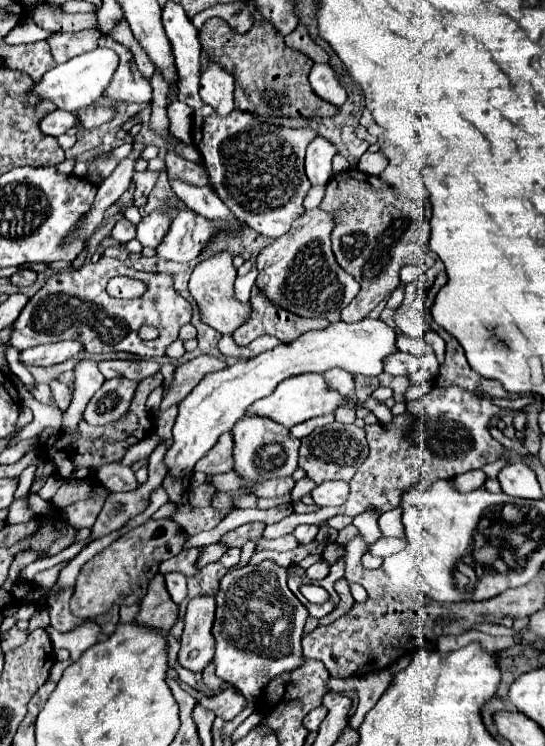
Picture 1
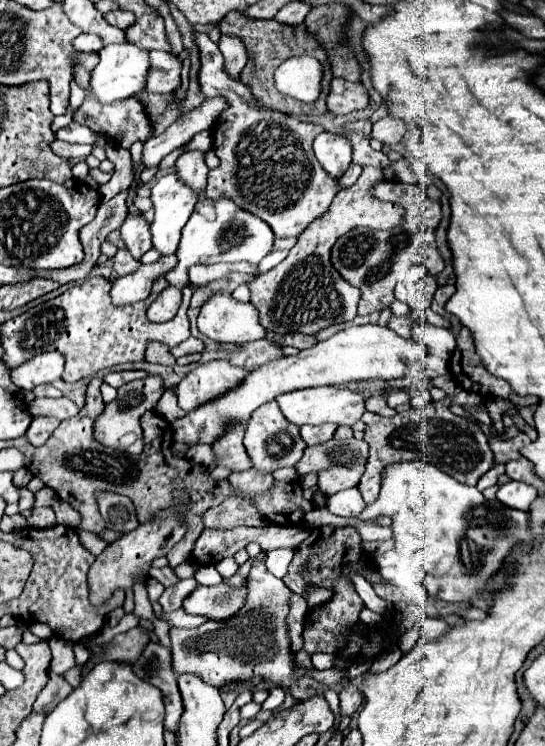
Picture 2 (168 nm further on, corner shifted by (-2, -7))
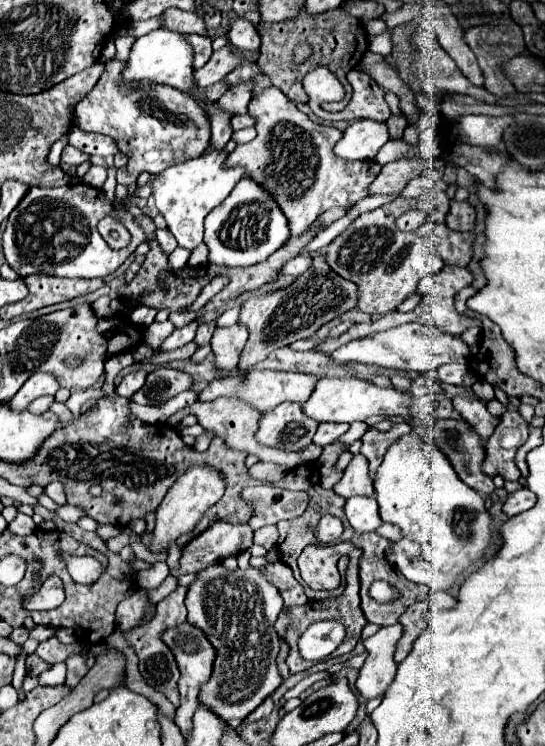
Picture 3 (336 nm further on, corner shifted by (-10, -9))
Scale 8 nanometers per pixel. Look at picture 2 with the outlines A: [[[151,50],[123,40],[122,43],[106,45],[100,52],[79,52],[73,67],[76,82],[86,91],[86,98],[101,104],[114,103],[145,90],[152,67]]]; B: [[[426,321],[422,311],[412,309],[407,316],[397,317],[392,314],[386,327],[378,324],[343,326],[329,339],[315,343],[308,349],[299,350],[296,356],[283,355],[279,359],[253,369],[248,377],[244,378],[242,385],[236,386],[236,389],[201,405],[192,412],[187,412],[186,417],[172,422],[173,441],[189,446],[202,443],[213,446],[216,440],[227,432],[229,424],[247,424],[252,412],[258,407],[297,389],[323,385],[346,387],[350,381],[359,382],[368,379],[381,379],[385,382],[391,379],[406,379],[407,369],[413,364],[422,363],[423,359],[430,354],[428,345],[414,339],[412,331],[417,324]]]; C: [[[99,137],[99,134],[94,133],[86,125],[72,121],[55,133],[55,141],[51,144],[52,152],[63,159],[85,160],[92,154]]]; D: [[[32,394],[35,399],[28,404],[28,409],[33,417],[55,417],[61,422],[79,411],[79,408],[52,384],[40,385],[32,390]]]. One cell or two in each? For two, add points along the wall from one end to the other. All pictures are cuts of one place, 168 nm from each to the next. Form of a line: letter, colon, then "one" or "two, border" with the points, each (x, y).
A: two, border (99, 52), (98, 60), (90, 73), (86, 91)
B: two, border (386, 326), (406, 338), (412, 338)
C: two, border (55, 138), (74, 142), (93, 146)
D: two, border (62, 396), (48, 396), (35, 398)

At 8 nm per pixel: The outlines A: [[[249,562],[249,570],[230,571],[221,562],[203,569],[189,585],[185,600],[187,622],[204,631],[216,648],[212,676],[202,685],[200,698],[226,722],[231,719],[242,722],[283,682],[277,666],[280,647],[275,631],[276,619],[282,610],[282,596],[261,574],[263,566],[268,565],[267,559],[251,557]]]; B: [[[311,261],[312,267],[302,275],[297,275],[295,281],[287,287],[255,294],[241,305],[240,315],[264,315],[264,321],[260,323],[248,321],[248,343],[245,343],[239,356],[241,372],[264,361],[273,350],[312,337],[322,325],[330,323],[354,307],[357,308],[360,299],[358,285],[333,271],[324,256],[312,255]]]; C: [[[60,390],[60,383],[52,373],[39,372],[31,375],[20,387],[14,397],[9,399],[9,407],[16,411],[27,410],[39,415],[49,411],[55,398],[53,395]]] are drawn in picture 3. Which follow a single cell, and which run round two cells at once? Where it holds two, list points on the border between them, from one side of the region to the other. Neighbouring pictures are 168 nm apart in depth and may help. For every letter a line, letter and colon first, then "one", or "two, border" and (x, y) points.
A: one
B: one
C: two, border (52, 396), (46, 394), (34, 398), (27, 405), (27, 409)

